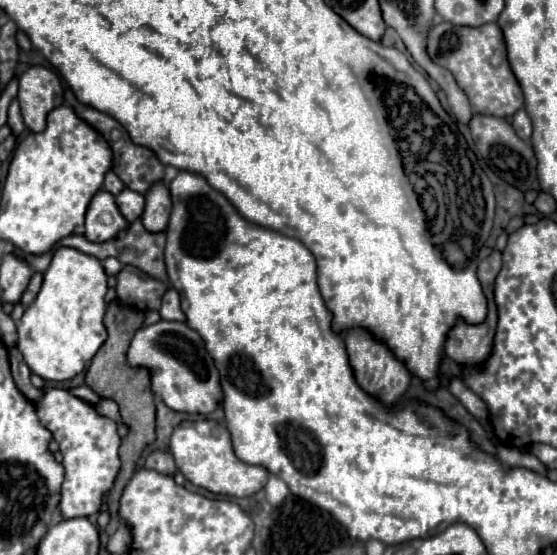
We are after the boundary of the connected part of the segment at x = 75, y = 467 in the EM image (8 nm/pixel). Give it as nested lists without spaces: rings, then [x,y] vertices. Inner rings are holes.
[[[42,388],[42,398],[36,402],[38,420],[44,428],[50,428],[54,440],[62,452],[62,464],[66,468],[64,484],[62,484],[62,500],[60,512],[64,518],[76,516],[92,516],[98,514],[104,492],[110,490],[118,470],[118,446],[120,434],[114,420],[102,418],[96,414],[94,406],[82,402],[80,398],[70,396],[66,390],[58,388]]]

